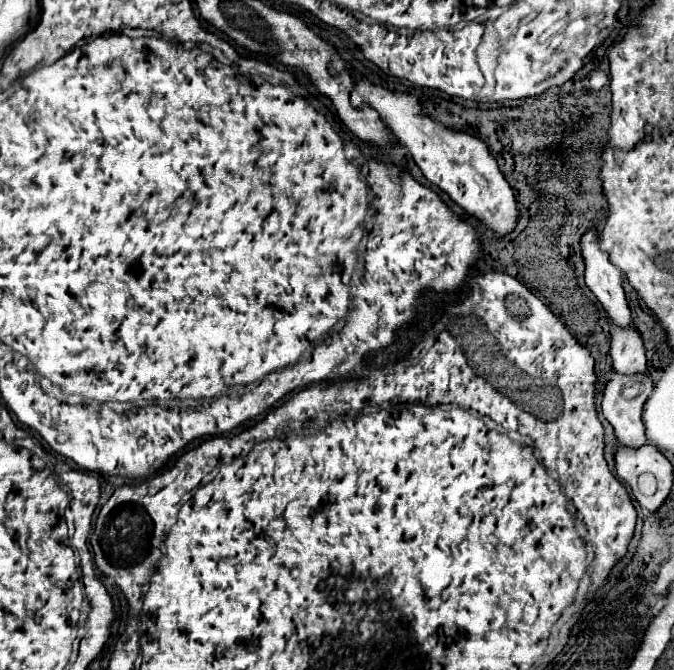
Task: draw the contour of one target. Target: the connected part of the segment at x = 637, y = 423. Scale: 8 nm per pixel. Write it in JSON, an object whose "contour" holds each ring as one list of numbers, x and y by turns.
{"contour":[[610,373,610,379,604,385,604,395,602,395,602,413,604,417,612,423,616,429,616,437,622,445,636,447,646,443,644,435,644,425,642,425,642,405,652,393,654,383,650,373,634,373,634,375,624,375,624,373]]}

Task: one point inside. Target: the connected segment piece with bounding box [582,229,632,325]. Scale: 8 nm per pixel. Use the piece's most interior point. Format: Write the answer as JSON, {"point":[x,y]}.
{"point":[605,279]}

